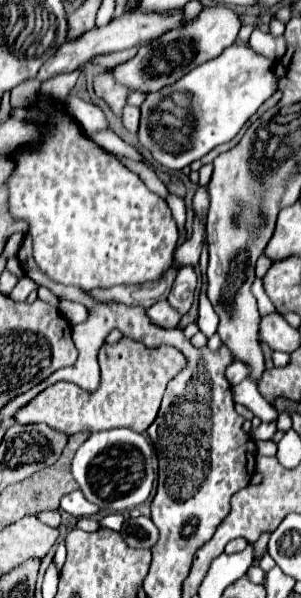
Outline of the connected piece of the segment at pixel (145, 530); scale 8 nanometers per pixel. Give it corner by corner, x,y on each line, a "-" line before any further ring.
136,517
136,519
126,519
122,529
120,529
124,541
134,547
134,549
152,549
152,545
156,545
158,541
158,529
152,523
150,517

